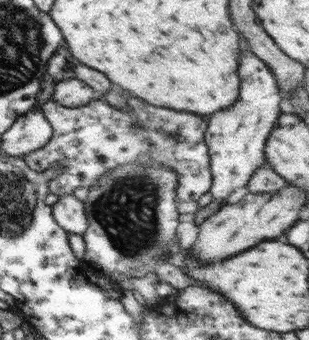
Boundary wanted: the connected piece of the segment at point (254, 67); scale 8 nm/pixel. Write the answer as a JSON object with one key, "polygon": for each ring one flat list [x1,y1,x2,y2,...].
{"polygon":[[246,43,243,45,243,51,241,51,241,61,239,61,239,79,241,79,241,89,239,89,239,99,237,99,235,104,231,104,229,109,222,109,216,111,211,117,208,117,207,120,207,129,204,133,204,138,206,141,206,146,208,147,208,154,210,155,210,172,212,173,212,185,209,189,209,193,214,197,214,201,218,201,220,206,225,205,227,198,236,190,242,187,247,187,247,183,249,183,249,178,252,176,252,173,261,166,267,167,266,157,264,152,265,142,267,141,268,135,271,131,274,130,274,127,277,125,277,121,279,121,279,117,281,117,281,109,279,108,279,103,281,103,282,94,277,80,271,71,271,68,259,57,255,56,250,49,247,47]]}

